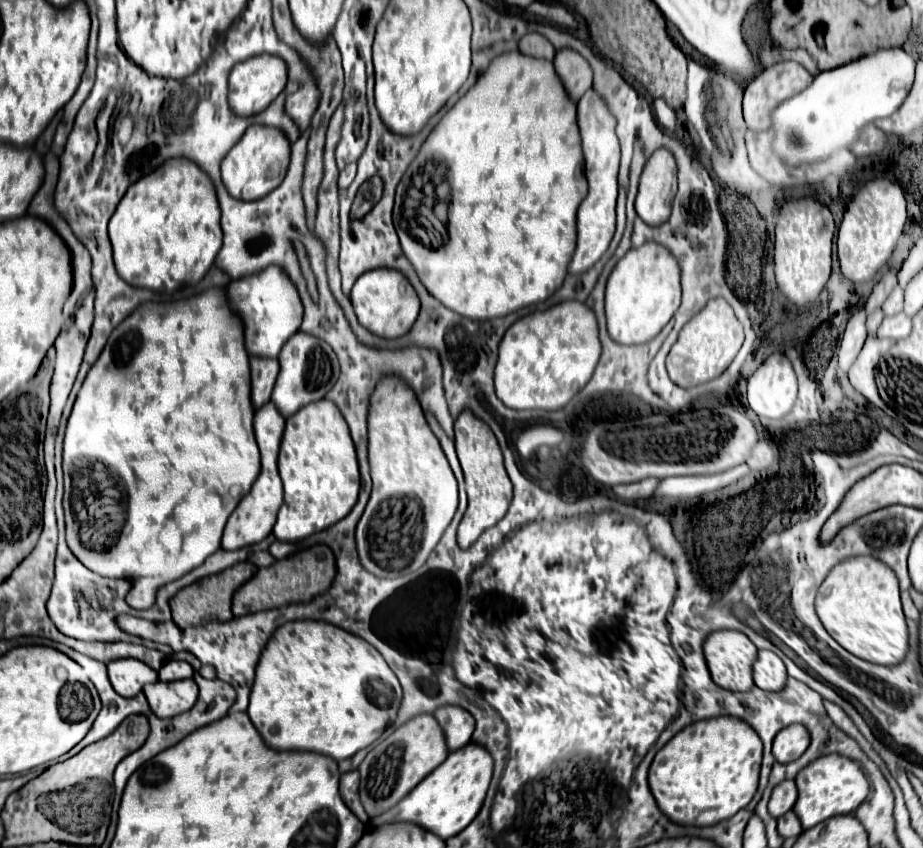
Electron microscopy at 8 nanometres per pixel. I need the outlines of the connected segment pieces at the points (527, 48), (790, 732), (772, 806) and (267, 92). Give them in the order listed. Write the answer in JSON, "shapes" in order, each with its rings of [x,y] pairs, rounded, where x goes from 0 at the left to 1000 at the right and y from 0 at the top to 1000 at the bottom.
{"shapes":[[[[573,38],[569,40],[564,47],[562,47],[562,59],[567,64],[573,64],[573,66],[580,66],[580,68],[593,68],[593,71],[599,71],[601,68],[601,57],[599,52],[582,40],[582,38]]],[[[870,854],[850,856],[837,873],[837,892],[846,901],[859,899],[874,884],[876,875],[879,875],[879,870]]],[[[848,920],[837,929],[835,943],[833,943],[833,960],[837,965],[844,965],[846,960],[855,958],[863,943],[863,927],[861,920]]],[[[296,64],[274,66],[257,78],[248,87],[248,125],[257,137],[272,137],[285,132],[309,104],[311,99],[311,75]]]]}

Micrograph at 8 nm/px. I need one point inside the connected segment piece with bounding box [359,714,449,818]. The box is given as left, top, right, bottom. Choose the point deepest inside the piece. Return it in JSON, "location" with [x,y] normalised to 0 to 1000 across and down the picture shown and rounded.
{"location":[423,909]}

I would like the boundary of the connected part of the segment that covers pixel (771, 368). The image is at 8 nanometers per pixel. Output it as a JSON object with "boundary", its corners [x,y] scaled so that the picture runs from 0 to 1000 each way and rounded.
{"boundary":[[[835,417],[811,446],[809,469],[824,493],[848,493],[863,469],[863,446],[850,417]]]}

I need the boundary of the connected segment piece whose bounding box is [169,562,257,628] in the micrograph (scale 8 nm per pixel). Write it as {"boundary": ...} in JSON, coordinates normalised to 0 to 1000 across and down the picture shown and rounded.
{"boundary":[[[257,663],[255,667],[250,670],[244,670],[242,675],[237,677],[231,677],[231,679],[222,679],[213,686],[209,686],[207,691],[194,696],[185,708],[183,708],[183,715],[185,715],[185,724],[187,724],[187,733],[194,738],[194,741],[203,741],[203,738],[213,738],[218,733],[233,733],[233,731],[250,731],[252,724],[250,724],[250,705],[252,705],[252,698],[255,693],[259,693],[263,686],[268,686],[274,677],[276,677],[278,667],[274,663]]]}

